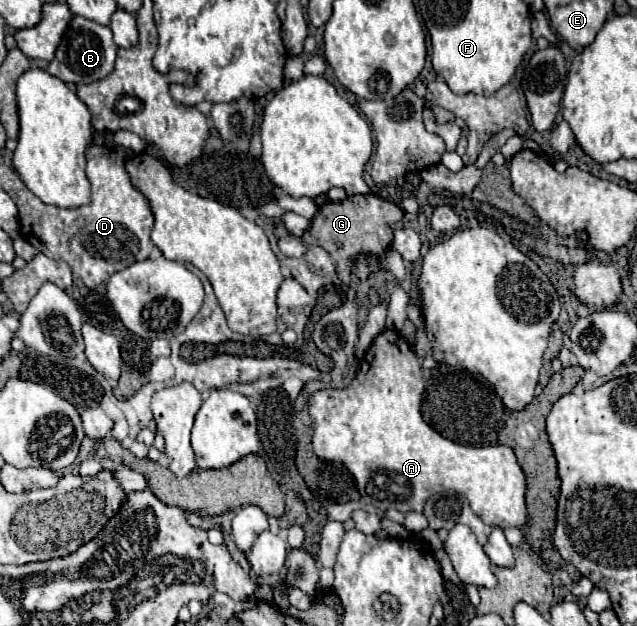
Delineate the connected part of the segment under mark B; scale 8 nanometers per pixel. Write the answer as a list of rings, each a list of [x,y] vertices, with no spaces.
[[[75,16],[73,22],[69,24],[53,62],[49,64],[49,74],[57,76],[65,84],[79,86],[79,84],[93,84],[103,78],[107,78],[117,60],[117,44],[113,42],[113,32],[109,26],[101,26],[97,22],[91,22],[87,18]]]

